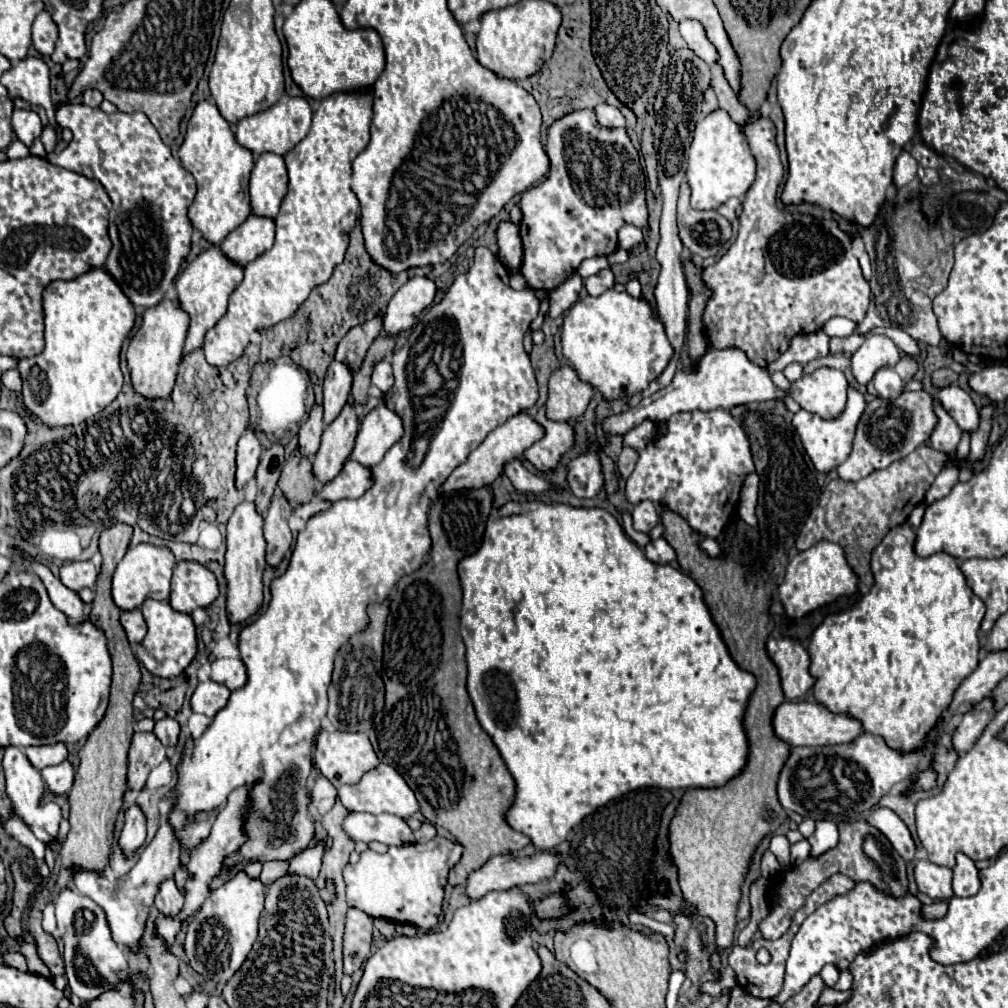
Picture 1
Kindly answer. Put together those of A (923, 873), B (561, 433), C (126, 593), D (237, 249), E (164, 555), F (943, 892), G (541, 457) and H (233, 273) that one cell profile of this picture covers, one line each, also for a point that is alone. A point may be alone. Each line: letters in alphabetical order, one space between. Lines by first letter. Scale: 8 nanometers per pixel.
A F
B G
C E
D
H

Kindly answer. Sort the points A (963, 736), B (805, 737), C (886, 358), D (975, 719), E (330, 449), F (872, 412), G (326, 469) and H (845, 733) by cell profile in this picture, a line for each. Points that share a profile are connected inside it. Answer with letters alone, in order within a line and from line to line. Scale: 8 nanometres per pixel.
A D
B H
C
E G
F

